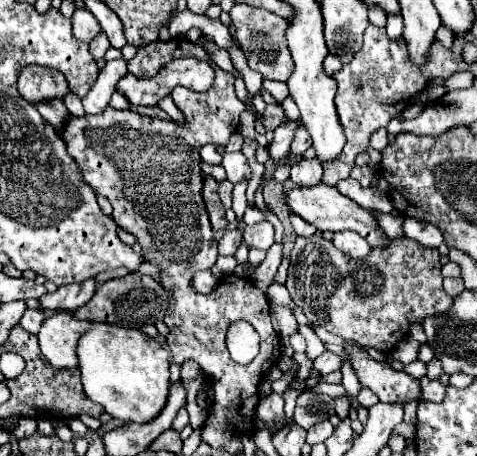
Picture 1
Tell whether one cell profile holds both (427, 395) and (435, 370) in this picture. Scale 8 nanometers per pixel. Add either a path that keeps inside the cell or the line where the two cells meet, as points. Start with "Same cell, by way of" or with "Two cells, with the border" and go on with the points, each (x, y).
Two cells, with the border (426, 376), (429, 376), (429, 378), (432, 379), (438, 379), (438, 381), (441, 381), (445, 386), (447, 386)

